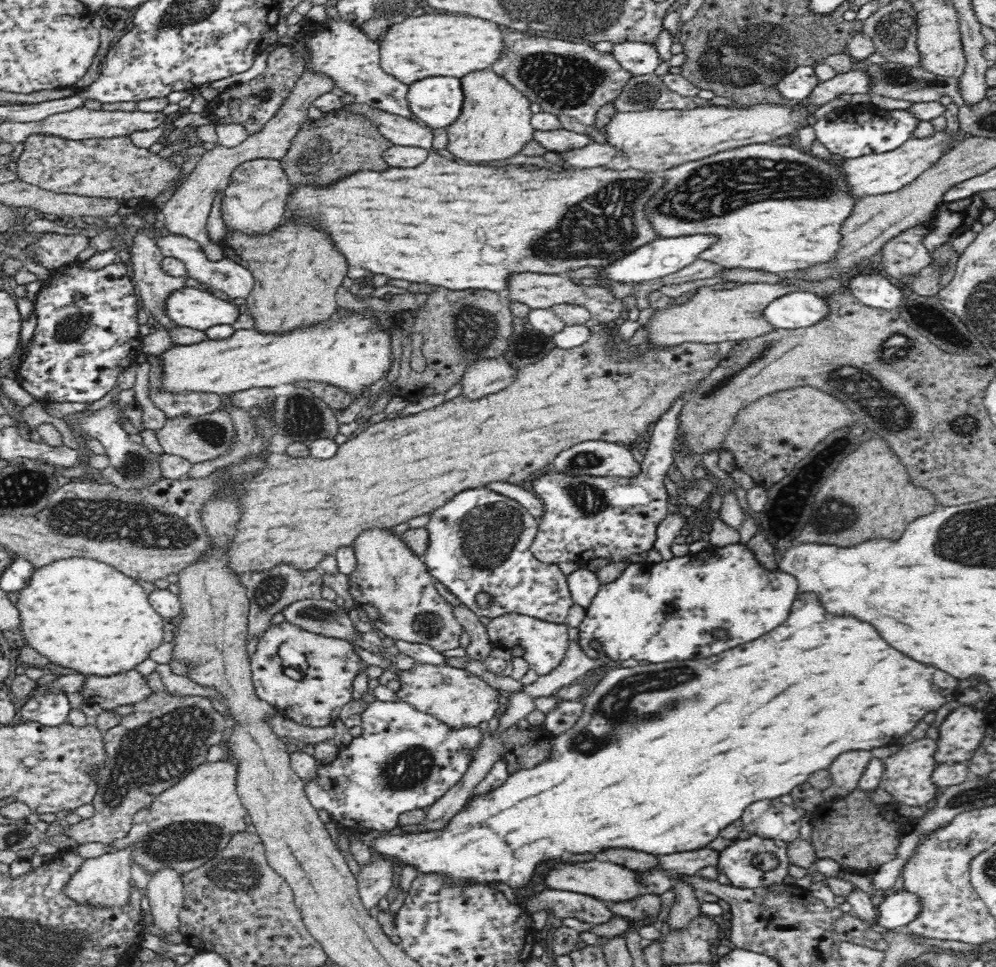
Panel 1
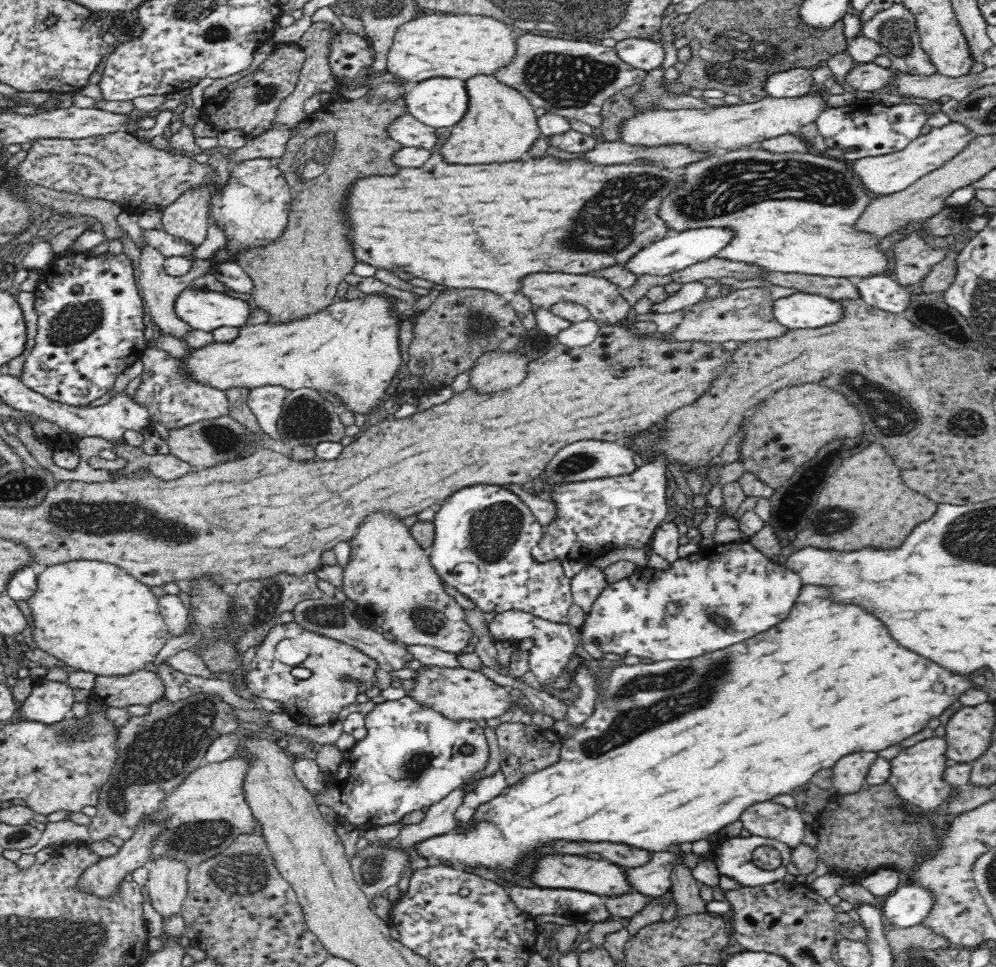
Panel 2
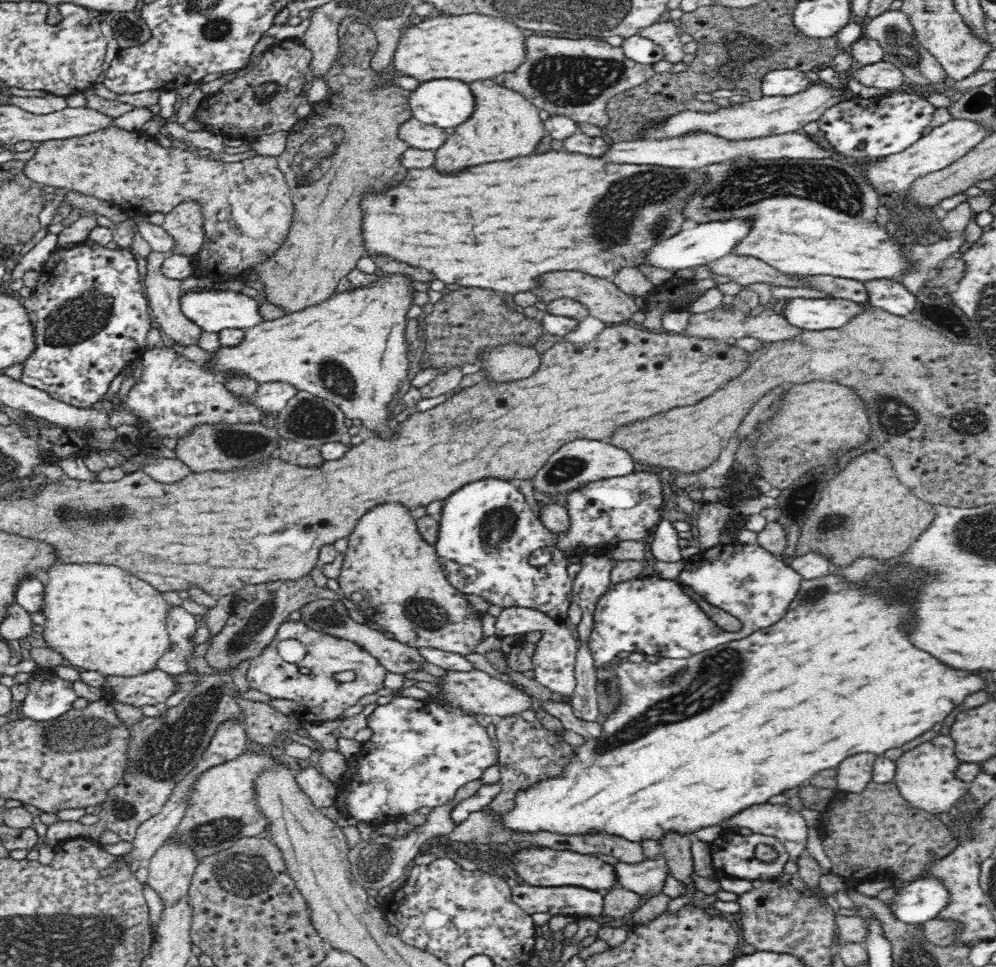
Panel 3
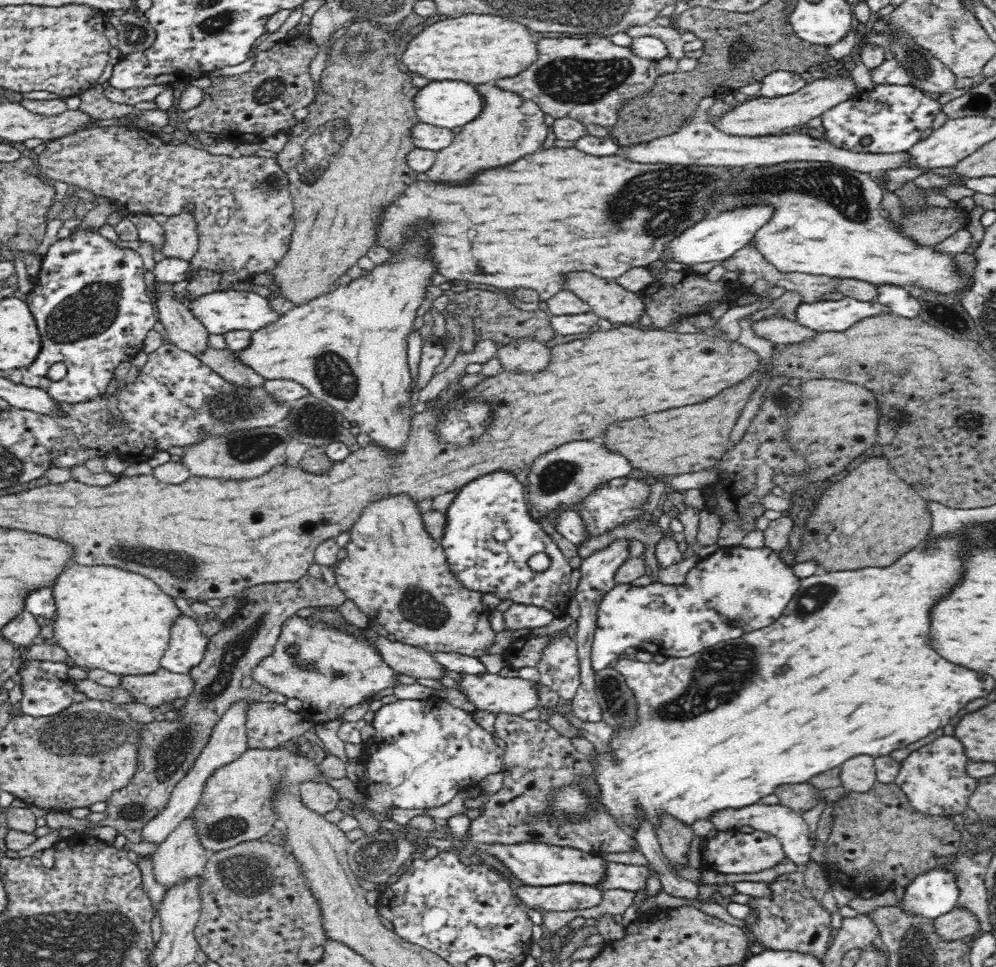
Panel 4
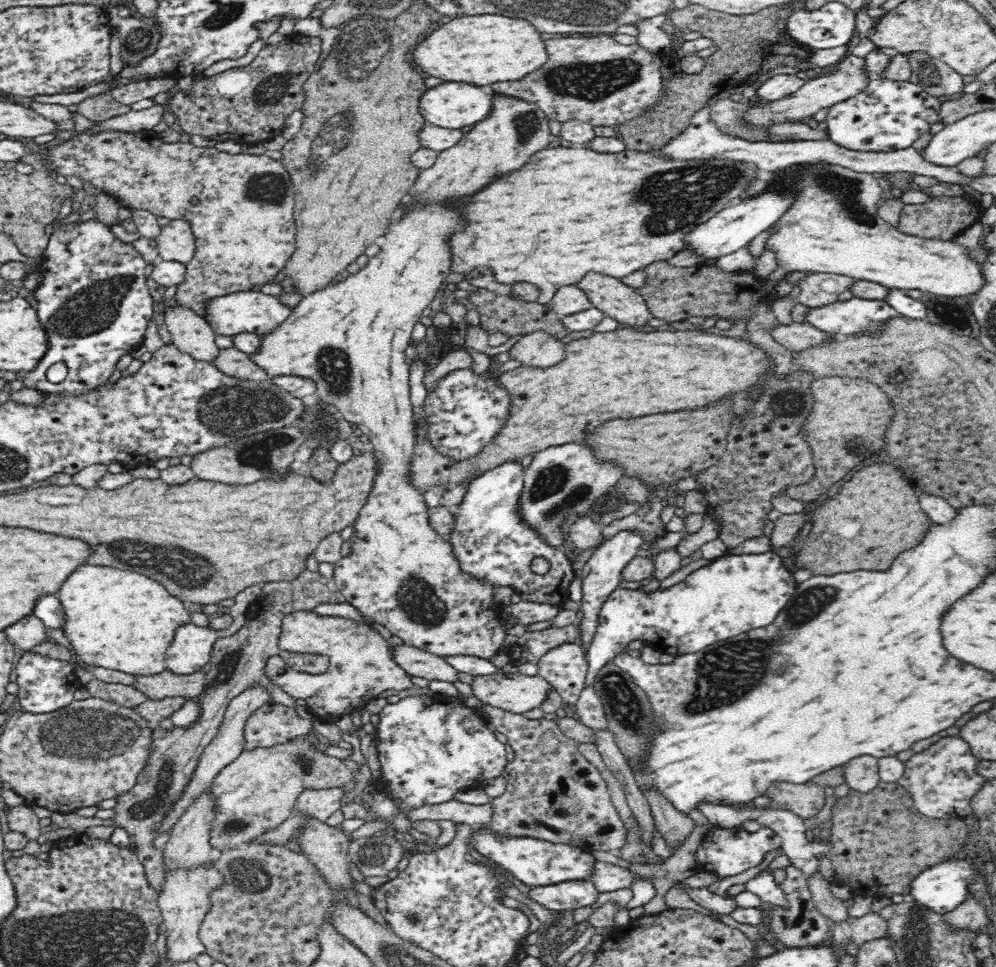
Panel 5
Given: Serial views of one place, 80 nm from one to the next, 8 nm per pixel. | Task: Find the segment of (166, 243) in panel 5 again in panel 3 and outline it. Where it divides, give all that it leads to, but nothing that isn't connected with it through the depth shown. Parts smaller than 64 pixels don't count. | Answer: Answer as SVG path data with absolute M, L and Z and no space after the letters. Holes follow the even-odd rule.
M182 202L164 216L163 228L173 240L173 252L195 258L203 241L202 217L195 202Z

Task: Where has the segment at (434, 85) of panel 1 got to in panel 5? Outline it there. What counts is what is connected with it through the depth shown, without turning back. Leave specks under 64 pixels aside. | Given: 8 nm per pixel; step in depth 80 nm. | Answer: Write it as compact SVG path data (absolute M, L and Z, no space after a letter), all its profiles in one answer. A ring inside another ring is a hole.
M444 81L428 90L422 96L420 113L426 123L442 129L460 130L464 126L472 126L486 120L492 113L495 94L489 89L474 86L465 82Z

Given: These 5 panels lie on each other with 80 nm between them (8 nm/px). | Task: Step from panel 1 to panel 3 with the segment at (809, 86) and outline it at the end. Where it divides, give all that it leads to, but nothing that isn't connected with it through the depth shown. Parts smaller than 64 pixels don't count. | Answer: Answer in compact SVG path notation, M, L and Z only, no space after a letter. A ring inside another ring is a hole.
M771 70L762 77L760 89L762 96L787 97L802 92L811 83L800 70Z

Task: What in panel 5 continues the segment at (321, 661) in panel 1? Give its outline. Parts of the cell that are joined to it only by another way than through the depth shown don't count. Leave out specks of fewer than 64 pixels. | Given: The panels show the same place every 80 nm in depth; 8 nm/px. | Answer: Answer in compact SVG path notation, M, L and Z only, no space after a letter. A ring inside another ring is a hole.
M300 610L288 614L281 622L278 644L282 650L328 654L330 668L326 674L304 676L302 672L290 670L277 654L266 664L270 679L294 698L302 698L309 709L319 718L334 720L355 709L363 708L386 690L410 690L414 678L404 667L394 661L394 650L390 641L374 630L372 625L362 624L342 616L320 616L316 612Z

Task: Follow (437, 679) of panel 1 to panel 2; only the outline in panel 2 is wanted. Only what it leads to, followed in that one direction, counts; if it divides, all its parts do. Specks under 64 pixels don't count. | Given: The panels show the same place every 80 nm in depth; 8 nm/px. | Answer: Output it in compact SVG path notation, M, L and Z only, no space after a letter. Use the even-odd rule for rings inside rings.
M424 665L417 670L418 675L413 678L414 688L410 690L410 697L421 702L422 705L434 707L451 719L479 720L498 718L518 706L518 700L510 696L510 690L496 683L482 671L466 668L442 668Z

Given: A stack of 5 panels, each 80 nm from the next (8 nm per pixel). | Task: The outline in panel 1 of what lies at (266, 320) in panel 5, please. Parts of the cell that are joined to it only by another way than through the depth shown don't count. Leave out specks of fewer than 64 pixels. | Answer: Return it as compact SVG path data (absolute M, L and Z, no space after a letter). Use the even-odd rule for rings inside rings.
M191 284L170 294L166 311L180 326L204 332L212 326L234 324L244 313L238 304L222 300Z

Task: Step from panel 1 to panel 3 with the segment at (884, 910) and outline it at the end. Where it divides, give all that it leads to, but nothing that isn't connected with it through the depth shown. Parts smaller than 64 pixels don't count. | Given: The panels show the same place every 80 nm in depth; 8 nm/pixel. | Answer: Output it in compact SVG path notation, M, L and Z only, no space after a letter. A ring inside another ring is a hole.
M921 876L908 886L897 889L890 909L906 923L925 923L935 919L950 904L950 890L943 878Z

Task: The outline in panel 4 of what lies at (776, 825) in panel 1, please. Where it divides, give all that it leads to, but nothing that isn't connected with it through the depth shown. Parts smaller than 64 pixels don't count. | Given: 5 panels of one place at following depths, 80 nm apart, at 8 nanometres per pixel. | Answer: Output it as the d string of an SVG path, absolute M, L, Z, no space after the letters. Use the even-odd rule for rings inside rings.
M752 803L750 806L724 808L724 810L712 812L709 821L712 822L718 830L751 826L755 830L762 830L763 832L776 836L782 844L785 857L792 860L799 869L804 869L813 862L810 854L812 854L812 850L814 850L814 842L809 836L809 828L803 820L802 815L796 814L796 812L787 806Z

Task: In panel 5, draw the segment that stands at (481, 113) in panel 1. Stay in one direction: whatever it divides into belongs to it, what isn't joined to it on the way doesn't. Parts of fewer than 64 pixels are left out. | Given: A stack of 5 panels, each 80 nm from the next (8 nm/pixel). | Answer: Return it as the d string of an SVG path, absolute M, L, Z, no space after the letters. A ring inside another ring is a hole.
M495 95L494 108L486 120L473 125L456 146L440 152L430 168L419 169L414 192L400 202L408 206L408 210L402 208L394 214L396 218L392 218L390 230L384 234L386 244L380 252L346 280L302 296L292 316L278 331L262 336L263 348L260 353L251 355L274 377L312 378L318 383L318 397L330 402L345 420L357 424L364 436L368 436L369 449L376 461L376 476L353 524L354 534L348 540L351 552L333 564L333 579L339 593L362 615L384 625L392 634L398 634L404 644L443 657L470 655L487 659L496 656L508 636L508 630L502 627L507 606L494 598L497 586L492 581L462 569L449 536L432 529L425 492L413 483L414 407L410 401L406 348L411 343L414 325L420 320L422 310L430 306L438 290L444 288L444 280L452 274L452 244L448 240L456 232L466 230L468 224L460 206L498 178L524 168L530 162L530 156L548 148L553 137L548 120L546 113L535 104Z

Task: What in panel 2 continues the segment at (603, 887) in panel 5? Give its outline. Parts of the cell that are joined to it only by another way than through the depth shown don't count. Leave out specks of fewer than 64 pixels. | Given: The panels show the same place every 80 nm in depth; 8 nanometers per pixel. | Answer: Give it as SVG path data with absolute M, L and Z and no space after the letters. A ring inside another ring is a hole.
M653 852L645 865L620 867L630 890L654 900L668 891L670 872L678 861L678 855L670 852Z

